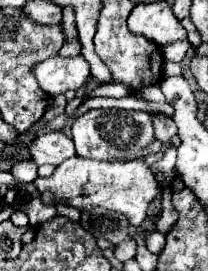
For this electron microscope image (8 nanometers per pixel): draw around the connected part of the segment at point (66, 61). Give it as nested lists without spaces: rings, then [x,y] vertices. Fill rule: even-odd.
[[[82,54],[68,58],[54,56],[40,62],[34,74],[40,82],[40,88],[44,88],[46,94],[56,96],[56,94],[64,94],[66,90],[82,88],[90,76],[90,66]]]

